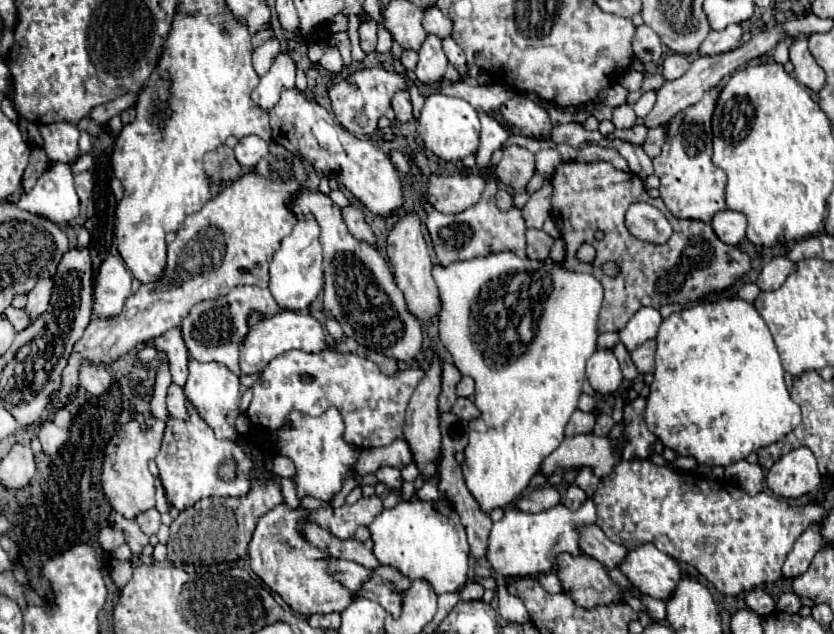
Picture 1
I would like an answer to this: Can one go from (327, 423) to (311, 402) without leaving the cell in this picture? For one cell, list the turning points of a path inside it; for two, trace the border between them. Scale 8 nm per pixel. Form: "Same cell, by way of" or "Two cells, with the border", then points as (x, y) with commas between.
Two cells, with the border (290, 420), (289, 415), (292, 415), (293, 411), (319, 416), (325, 413), (327, 409), (338, 409), (345, 426), (343, 439), (347, 443)

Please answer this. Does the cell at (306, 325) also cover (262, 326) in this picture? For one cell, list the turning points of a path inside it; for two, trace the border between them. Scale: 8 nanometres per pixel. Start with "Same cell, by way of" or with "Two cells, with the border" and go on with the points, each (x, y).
Same cell, by way of (285, 333)

